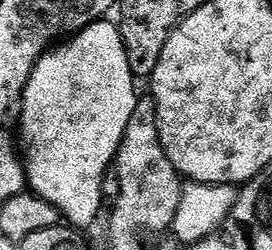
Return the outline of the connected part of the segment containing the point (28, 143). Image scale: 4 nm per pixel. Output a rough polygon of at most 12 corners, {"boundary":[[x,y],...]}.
{"boundary":[[91,22],[29,76],[30,193],[93,225],[140,95],[118,25]]}

